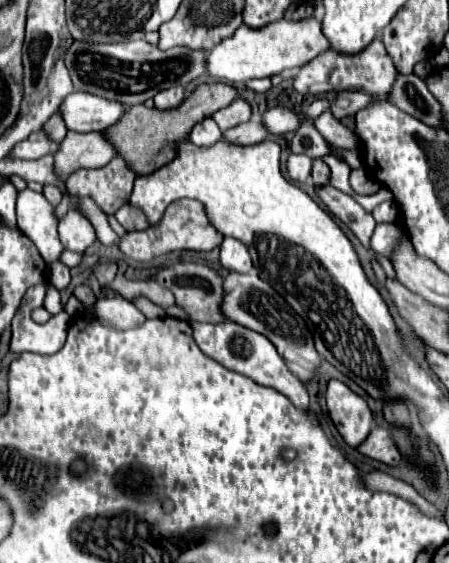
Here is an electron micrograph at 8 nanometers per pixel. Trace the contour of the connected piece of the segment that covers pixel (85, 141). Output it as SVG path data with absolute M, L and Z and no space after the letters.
M67 131L67 137L61 141L61 149L55 155L55 171L65 181L69 173L81 167L97 169L107 165L117 155L117 147L107 139L105 133Z

